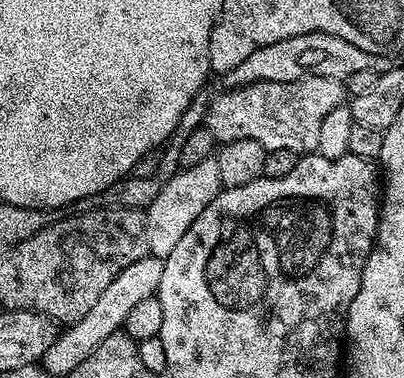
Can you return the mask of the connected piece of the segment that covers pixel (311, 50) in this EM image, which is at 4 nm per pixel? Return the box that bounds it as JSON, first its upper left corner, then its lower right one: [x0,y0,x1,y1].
[222,32,387,89]

